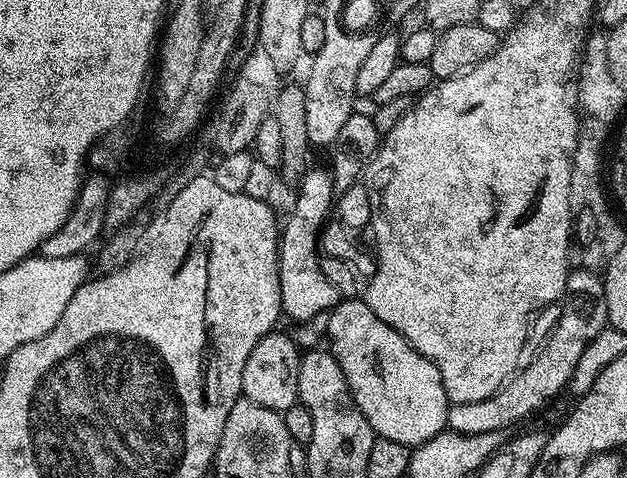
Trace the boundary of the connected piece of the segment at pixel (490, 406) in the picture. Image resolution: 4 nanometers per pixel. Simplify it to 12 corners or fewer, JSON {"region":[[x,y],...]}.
{"region":[[569,270],[544,348],[447,430],[506,431],[574,377],[608,326],[604,280]]}

